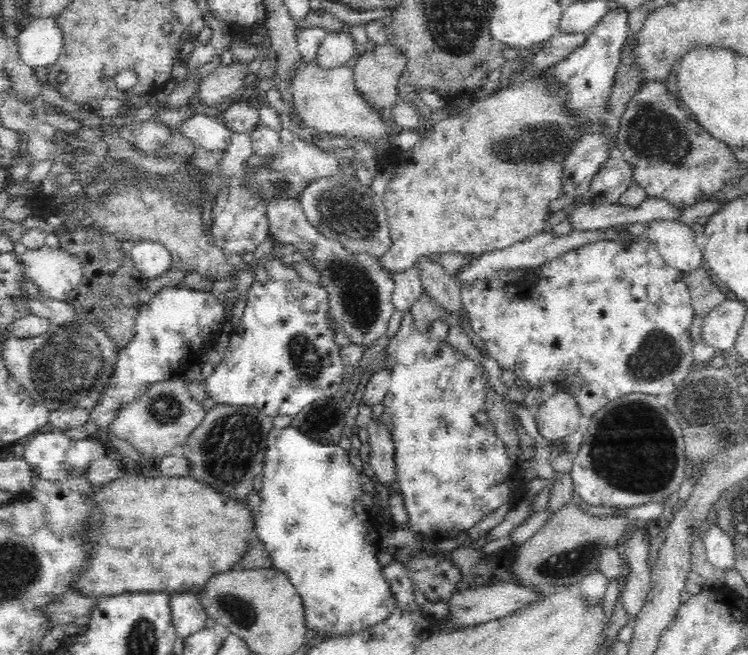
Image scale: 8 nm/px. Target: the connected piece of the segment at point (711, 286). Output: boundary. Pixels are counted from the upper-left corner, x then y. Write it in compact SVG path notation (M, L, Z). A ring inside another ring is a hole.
M703 267L685 272L683 280L690 289L693 307L699 317L705 318L707 314L725 300L728 296L720 290L712 280L711 273Z

